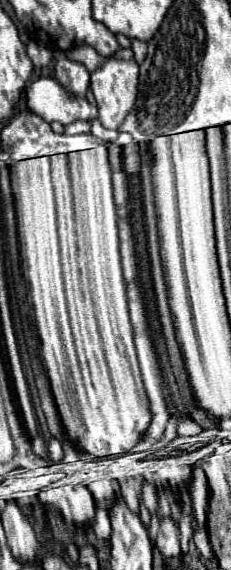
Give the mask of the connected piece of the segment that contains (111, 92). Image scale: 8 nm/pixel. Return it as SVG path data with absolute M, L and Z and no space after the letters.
M110 57L90 73L90 91L100 109L100 123L118 129L132 111L138 93L138 63Z

